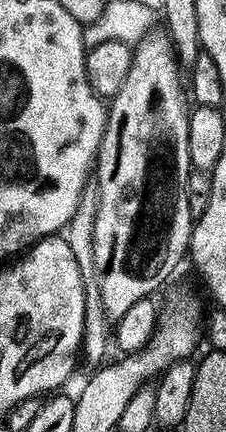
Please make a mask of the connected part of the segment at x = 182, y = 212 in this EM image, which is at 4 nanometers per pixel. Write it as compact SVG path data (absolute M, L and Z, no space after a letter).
M166 32L147 34L133 47L127 78L109 103L106 131L96 159L98 207L94 210L92 221L92 252L100 284L100 300L104 300L104 312L111 320L122 318L124 312L132 308L132 304L154 296L173 276L182 258L184 262L187 257L192 229L187 192L192 171L188 156L188 120L191 109L184 74L178 56L174 53L170 35Z

